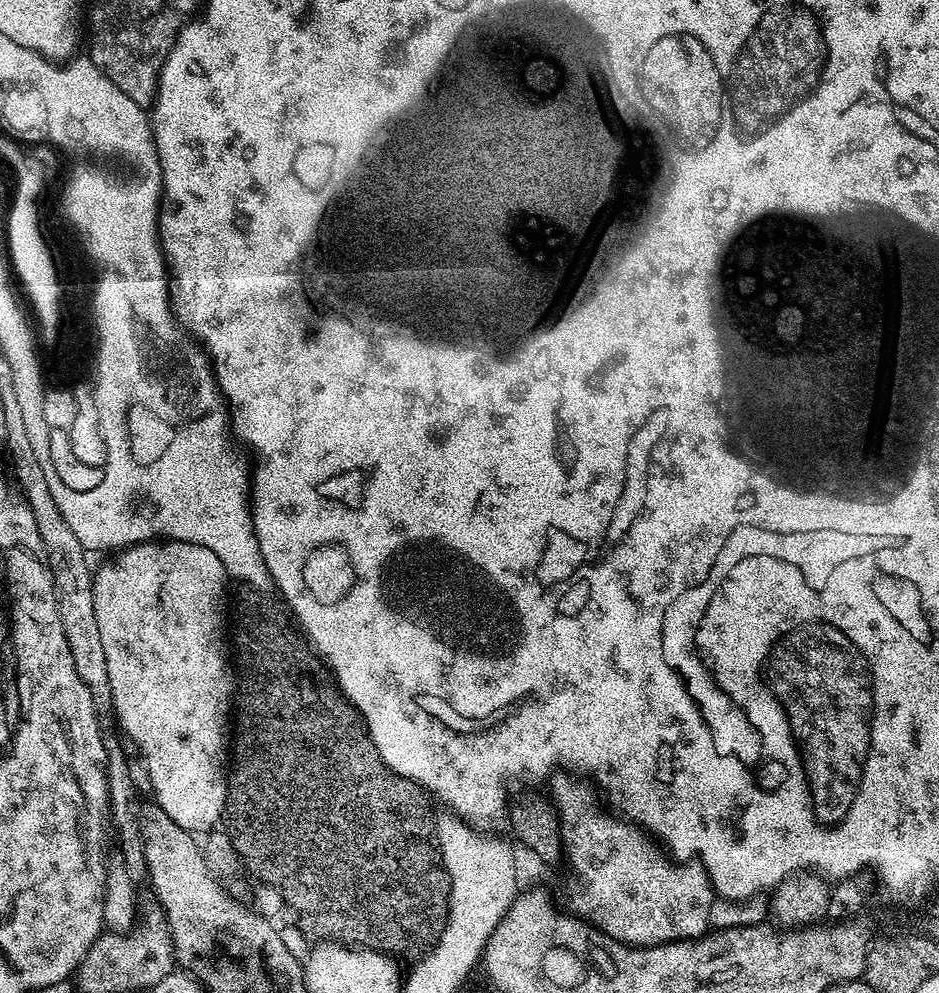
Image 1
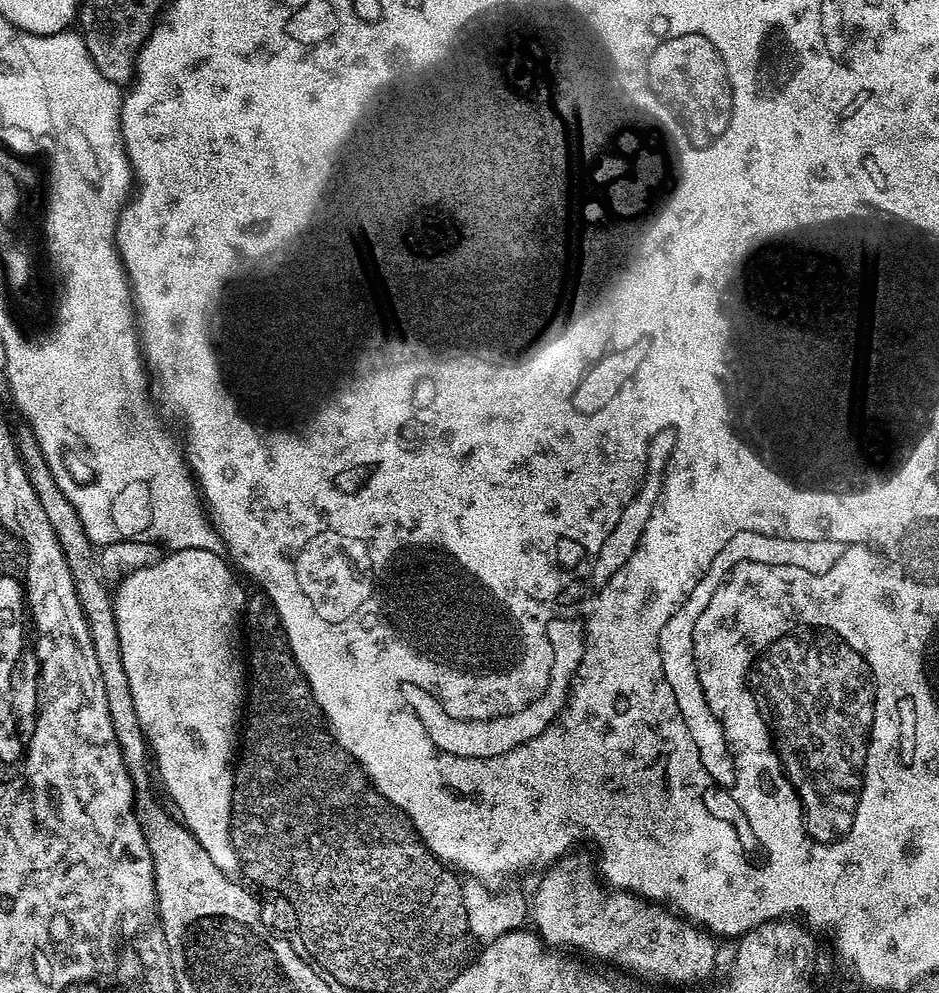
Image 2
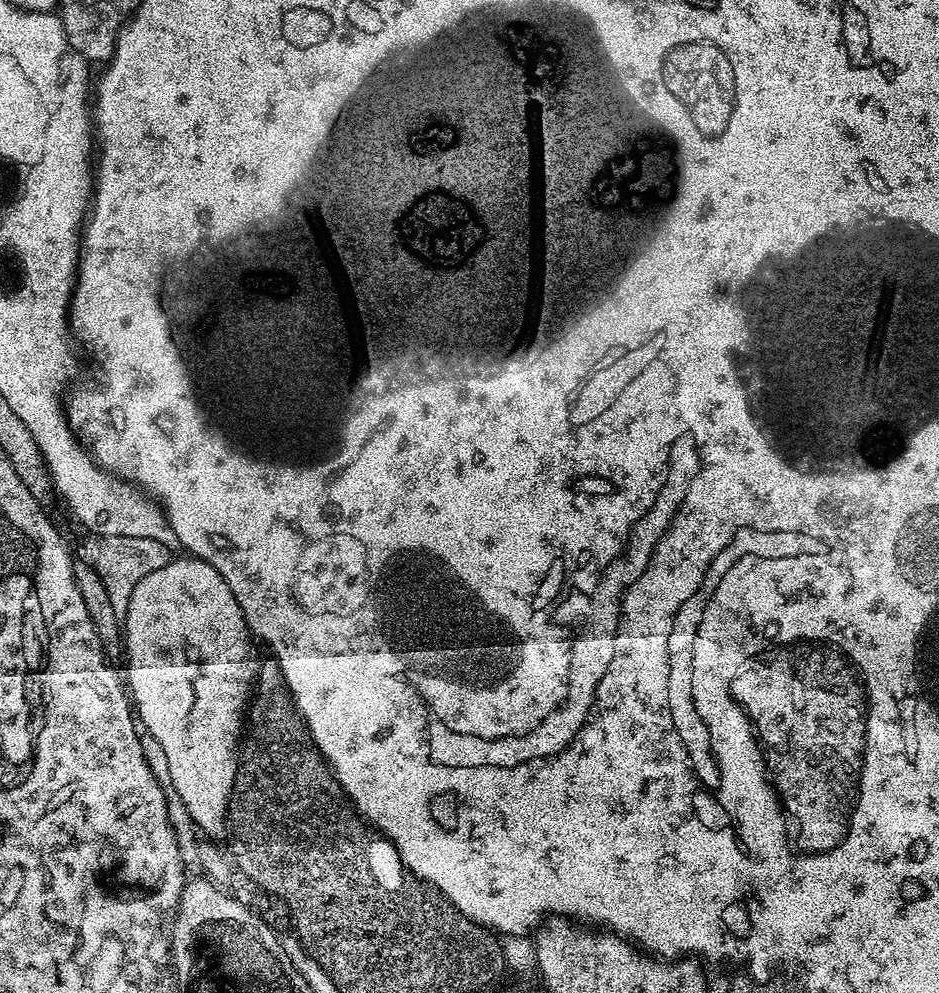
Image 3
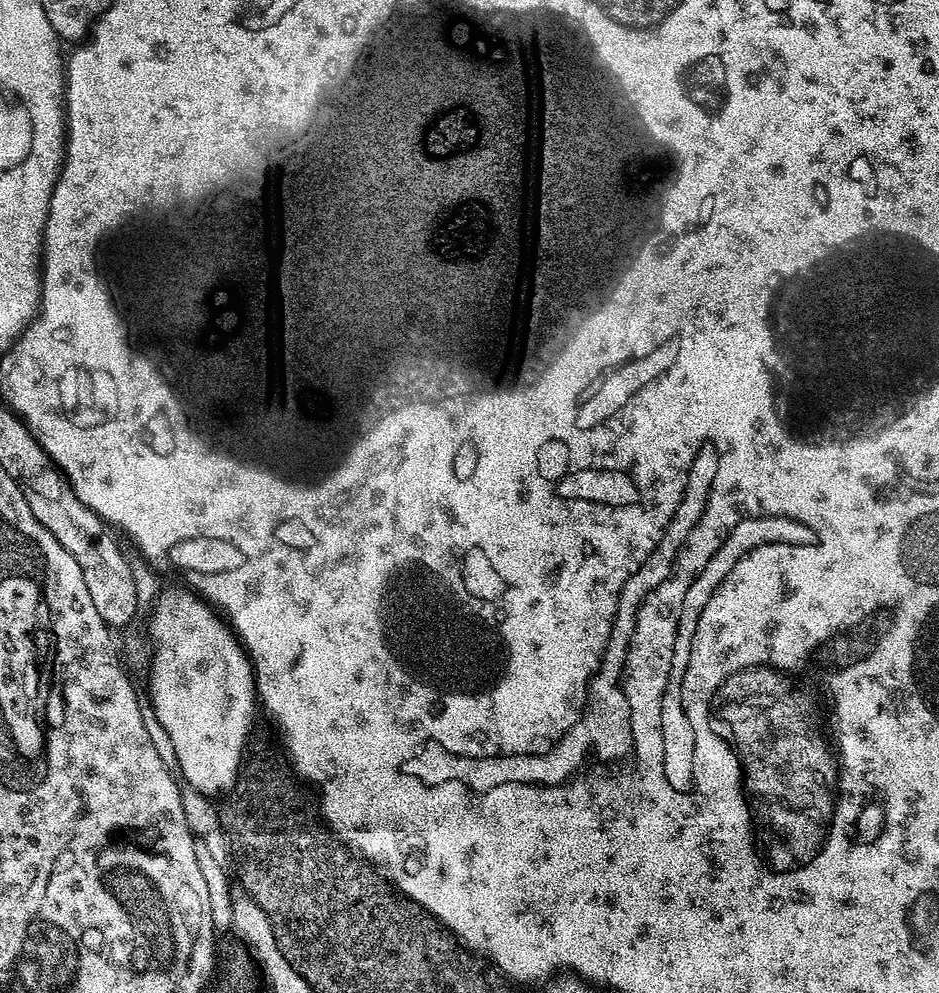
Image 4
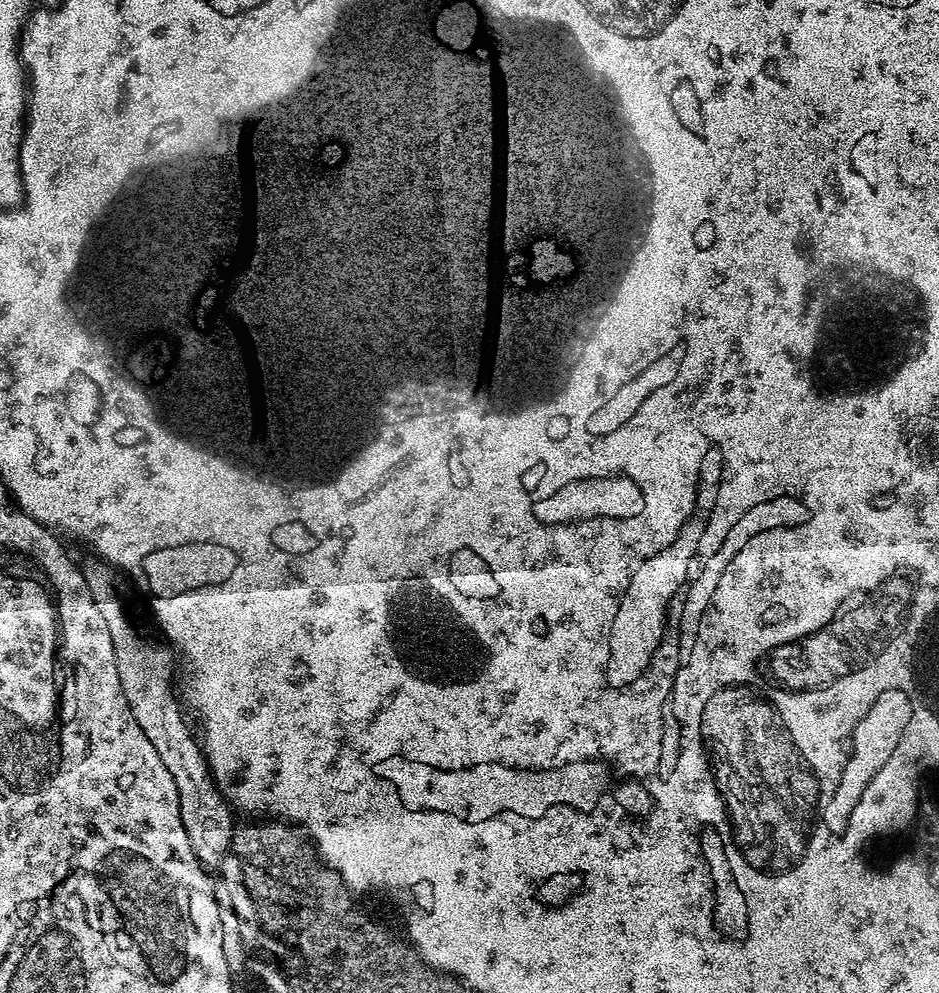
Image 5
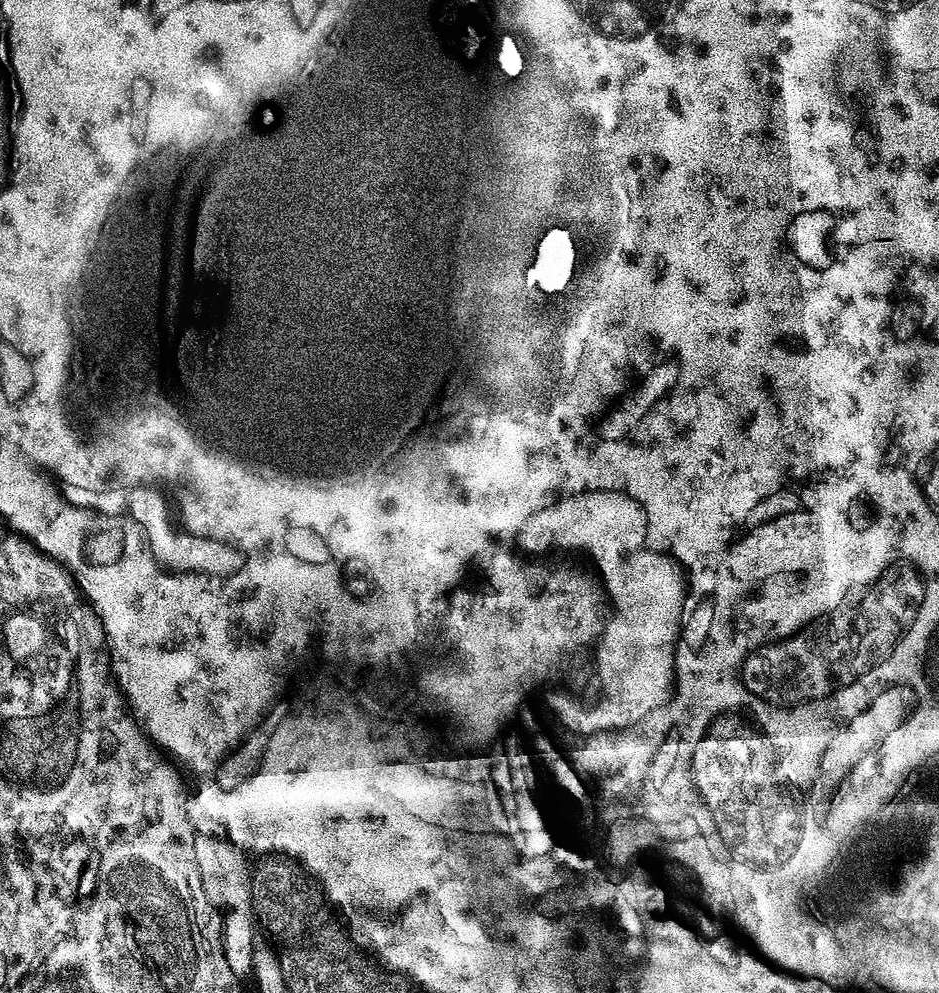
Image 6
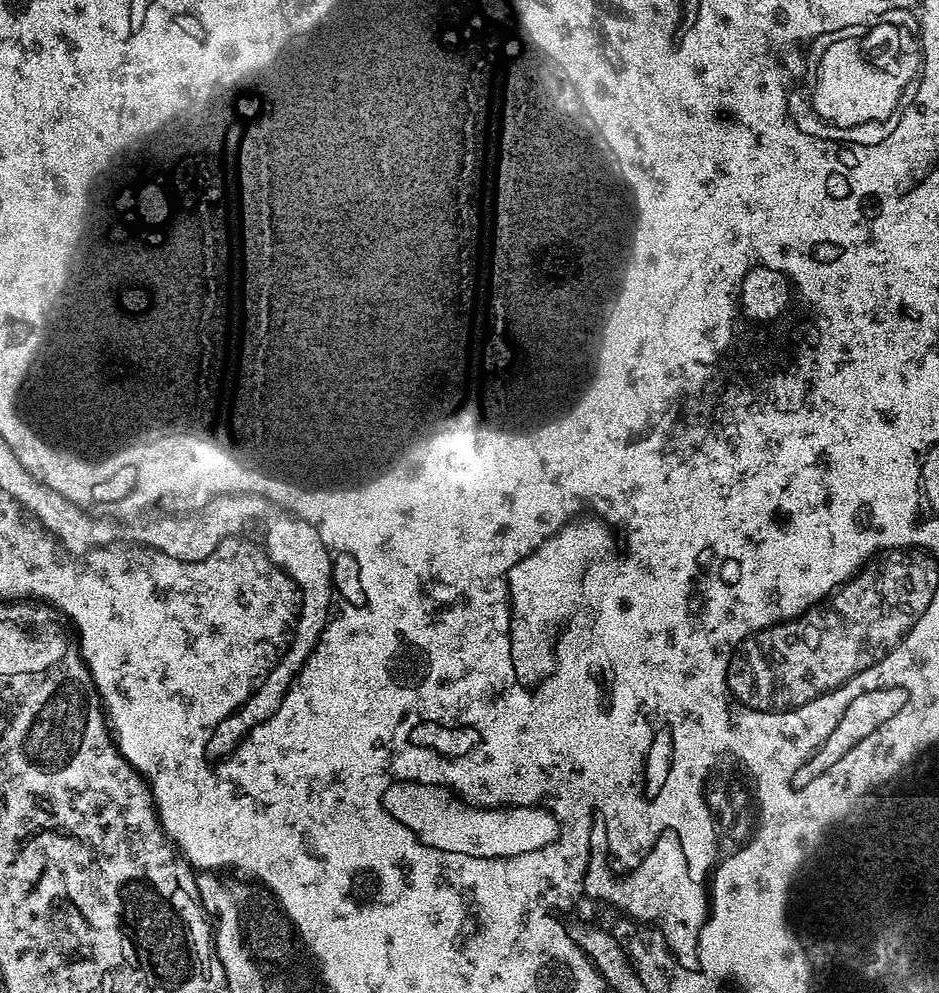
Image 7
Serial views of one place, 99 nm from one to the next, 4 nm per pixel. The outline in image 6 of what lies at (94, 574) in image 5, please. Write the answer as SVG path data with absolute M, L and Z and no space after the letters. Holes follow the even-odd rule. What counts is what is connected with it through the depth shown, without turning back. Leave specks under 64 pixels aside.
M196 836L192 849L198 862L198 878L202 878L202 890L206 890L206 898L222 912L222 935L224 937L224 953L227 965L235 977L248 976L252 973L252 962L254 960L254 931L256 930L255 913L249 914L248 922L234 922L234 910L230 904L251 904L251 890L249 888L249 873L244 872L240 864L236 864L238 849L231 844L227 838L215 840L212 836Z

